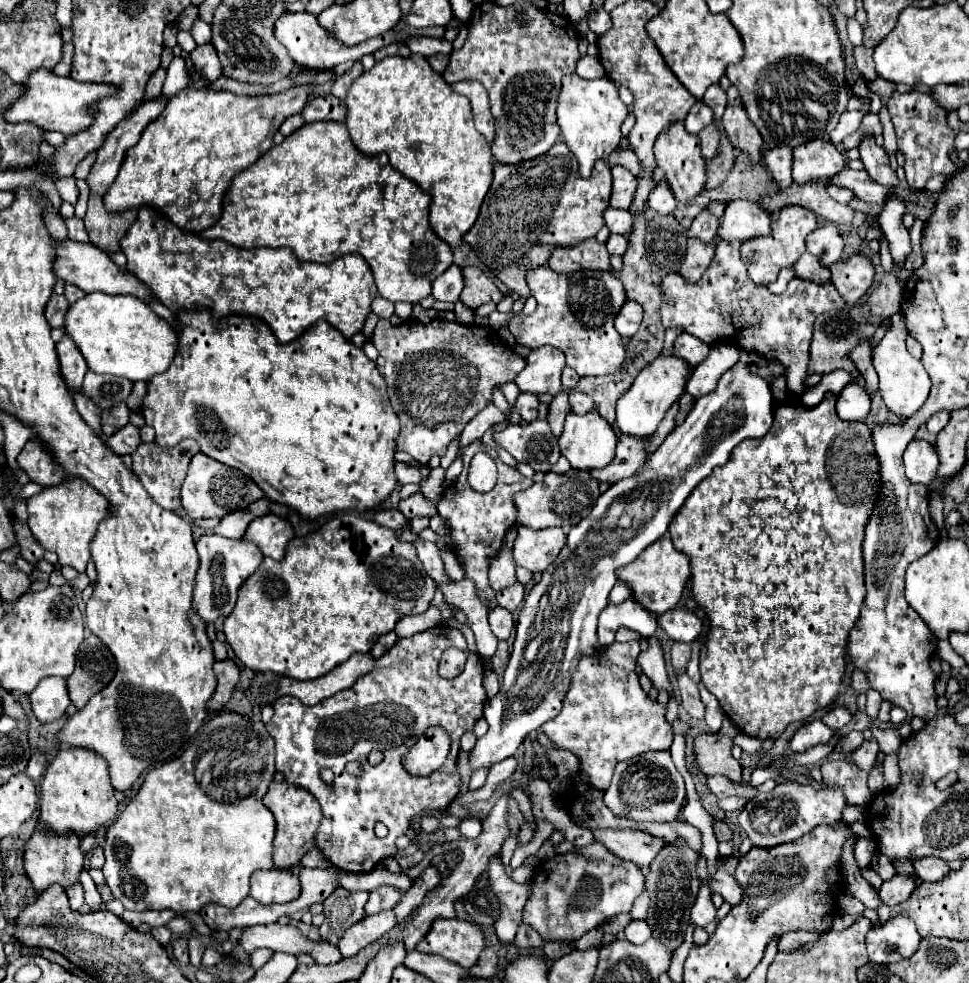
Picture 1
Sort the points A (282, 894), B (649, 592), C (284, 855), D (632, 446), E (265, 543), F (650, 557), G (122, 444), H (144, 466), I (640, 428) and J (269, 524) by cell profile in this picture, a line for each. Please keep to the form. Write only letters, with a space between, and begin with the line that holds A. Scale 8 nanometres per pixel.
A
B F
C
D
E J
G
H
I

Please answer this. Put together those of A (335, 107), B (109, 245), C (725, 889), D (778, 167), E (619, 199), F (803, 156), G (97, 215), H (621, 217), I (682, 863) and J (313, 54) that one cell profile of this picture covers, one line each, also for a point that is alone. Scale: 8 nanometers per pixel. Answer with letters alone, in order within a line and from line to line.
A
B G
C
D
E
F
H
I
J

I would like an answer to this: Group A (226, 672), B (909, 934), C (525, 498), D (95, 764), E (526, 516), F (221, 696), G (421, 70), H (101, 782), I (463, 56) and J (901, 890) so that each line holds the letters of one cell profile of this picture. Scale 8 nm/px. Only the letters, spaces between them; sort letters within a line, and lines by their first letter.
A F
B
C E
D H
G
I
J

